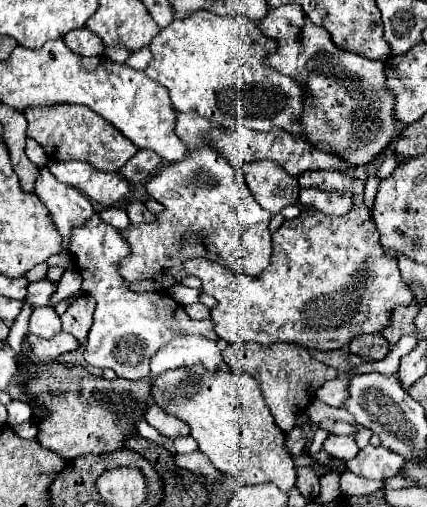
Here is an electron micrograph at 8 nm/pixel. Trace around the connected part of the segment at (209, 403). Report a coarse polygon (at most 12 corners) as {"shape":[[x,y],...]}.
{"shape":[[202,365],[152,397],[242,483],[294,487],[294,459],[246,373]]}

